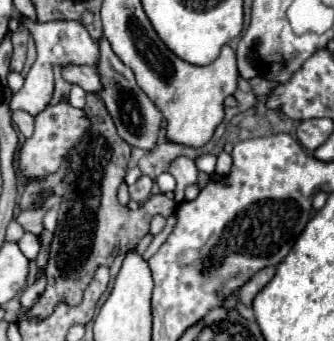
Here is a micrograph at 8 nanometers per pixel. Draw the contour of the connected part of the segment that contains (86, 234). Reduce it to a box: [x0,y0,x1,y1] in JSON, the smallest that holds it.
[29,94,177,318]

